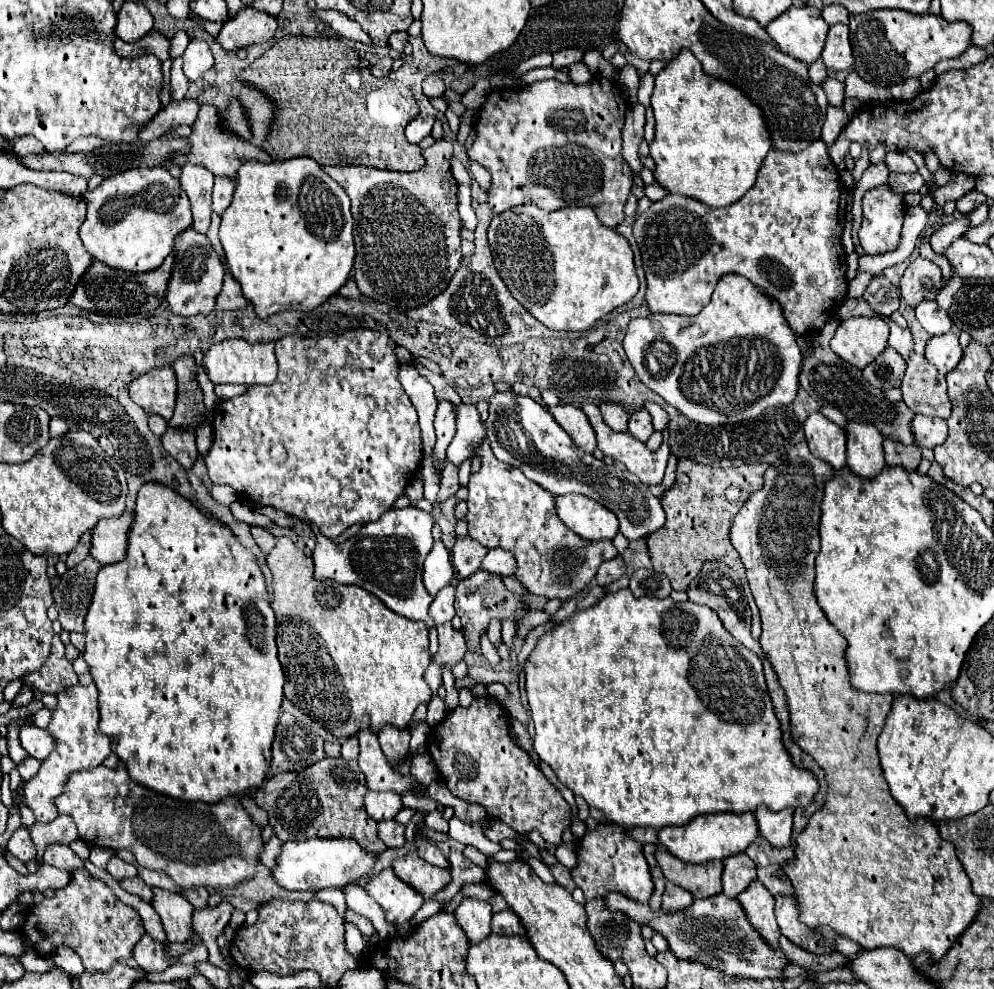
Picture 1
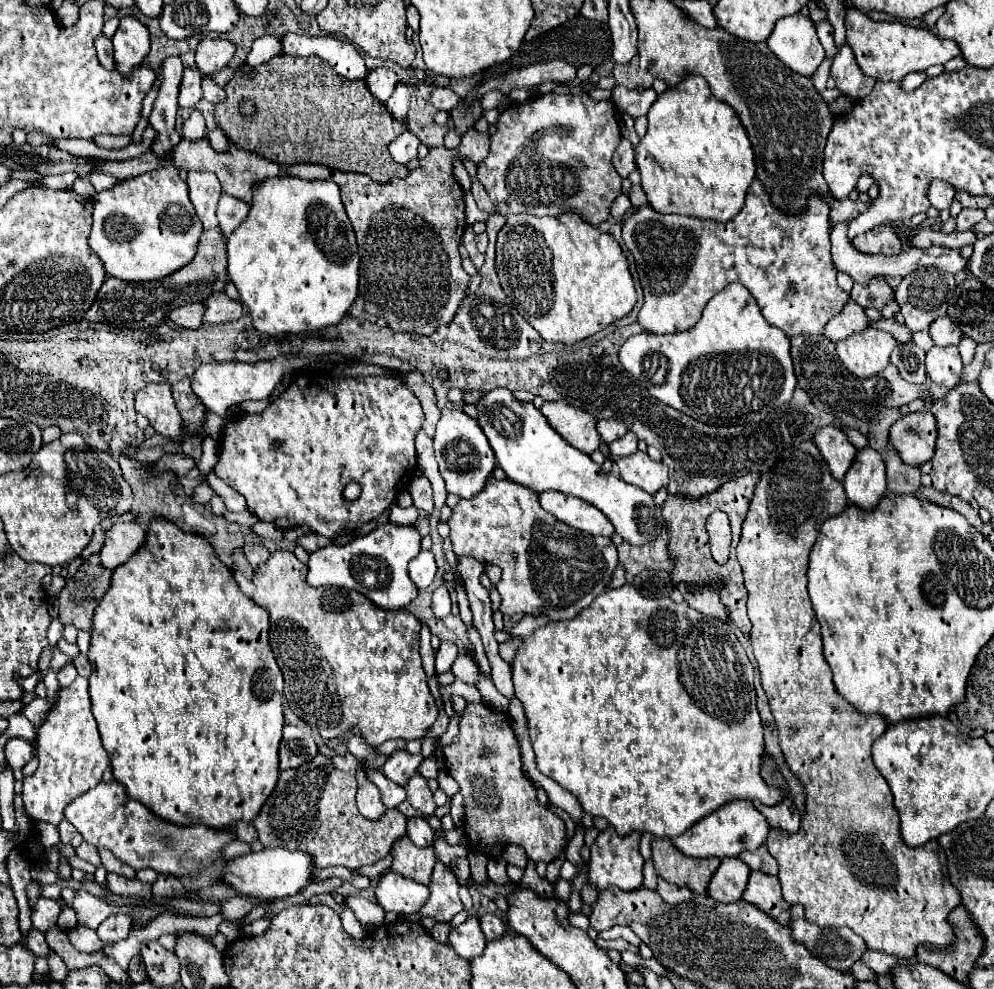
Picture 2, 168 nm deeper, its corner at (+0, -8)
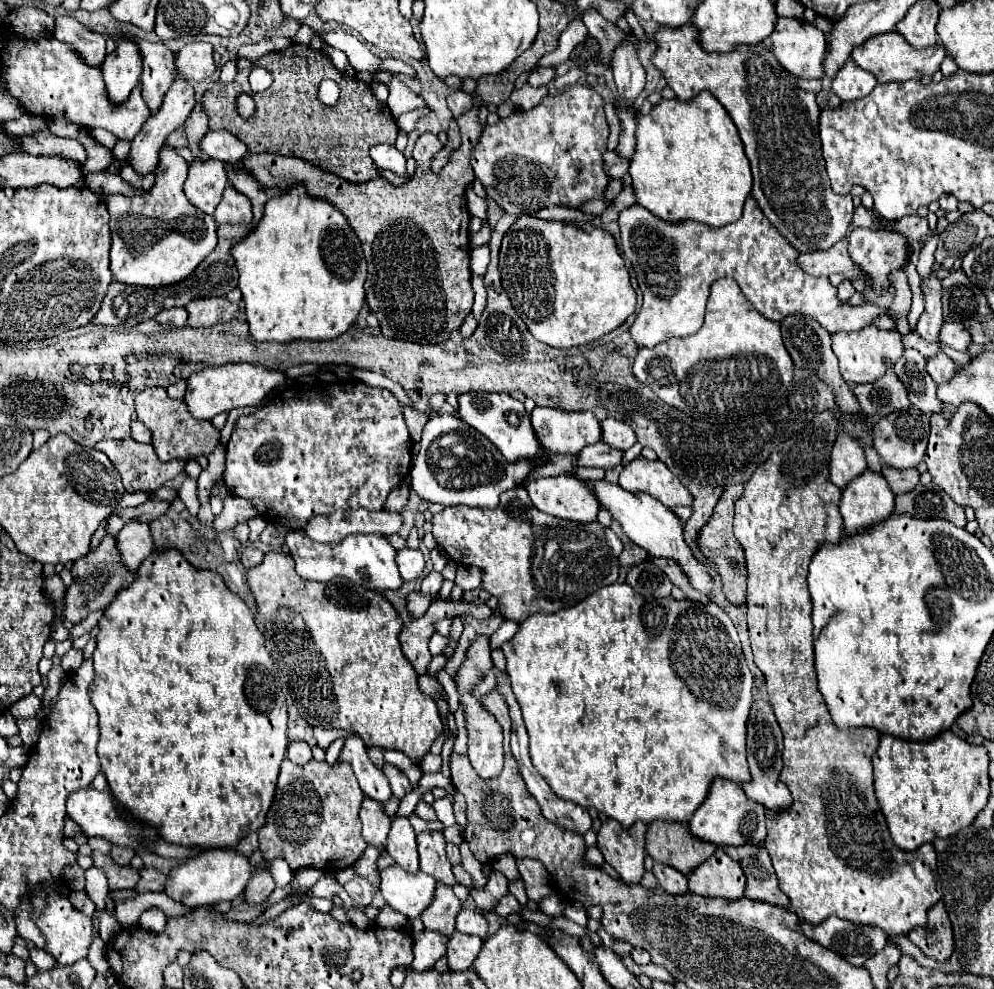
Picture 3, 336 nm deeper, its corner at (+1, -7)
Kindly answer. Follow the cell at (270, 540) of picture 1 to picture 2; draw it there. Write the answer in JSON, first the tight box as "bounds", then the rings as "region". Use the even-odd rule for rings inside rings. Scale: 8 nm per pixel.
{"bounds":[242,544,270,568],"region":[[[246,544],[242,550],[246,554],[246,560],[252,564],[252,568],[256,568],[258,564],[262,564],[270,558],[270,552],[264,546],[258,546],[258,544]]]}

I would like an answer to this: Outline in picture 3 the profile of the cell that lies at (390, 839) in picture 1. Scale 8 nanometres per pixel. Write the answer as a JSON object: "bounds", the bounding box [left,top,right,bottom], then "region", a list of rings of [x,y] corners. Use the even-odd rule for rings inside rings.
{"bounds":[417,831,455,885],"region":[[[421,831],[417,835],[421,871],[435,877],[445,885],[455,885],[455,877],[451,871],[451,863],[445,857],[445,839],[441,831]]]}

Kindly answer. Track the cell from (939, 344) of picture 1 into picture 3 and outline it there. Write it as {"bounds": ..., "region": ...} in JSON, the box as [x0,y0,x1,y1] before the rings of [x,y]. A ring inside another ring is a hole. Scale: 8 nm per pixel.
{"bounds":[927,353,955,385],"region":[[[937,353],[937,355],[927,359],[927,373],[931,375],[931,379],[937,385],[949,383],[953,379],[953,375],[955,375],[955,363],[945,353]]]}

